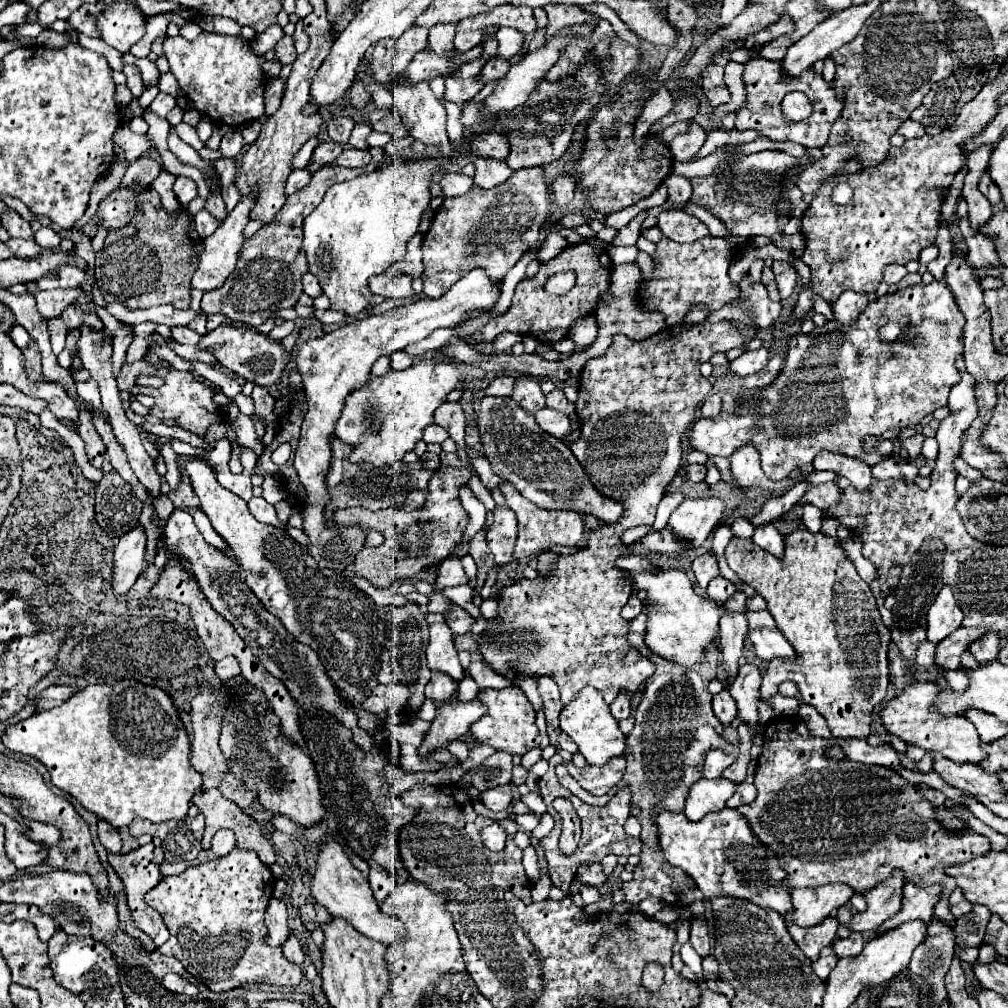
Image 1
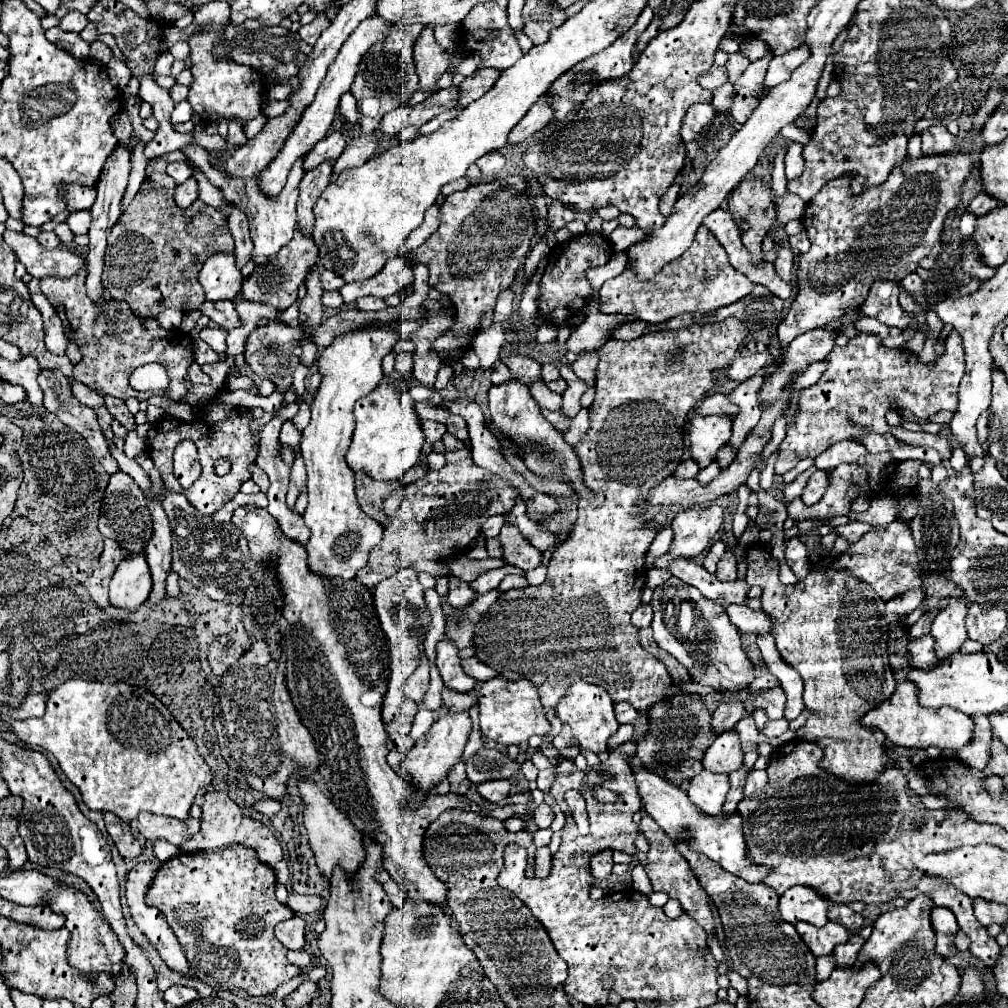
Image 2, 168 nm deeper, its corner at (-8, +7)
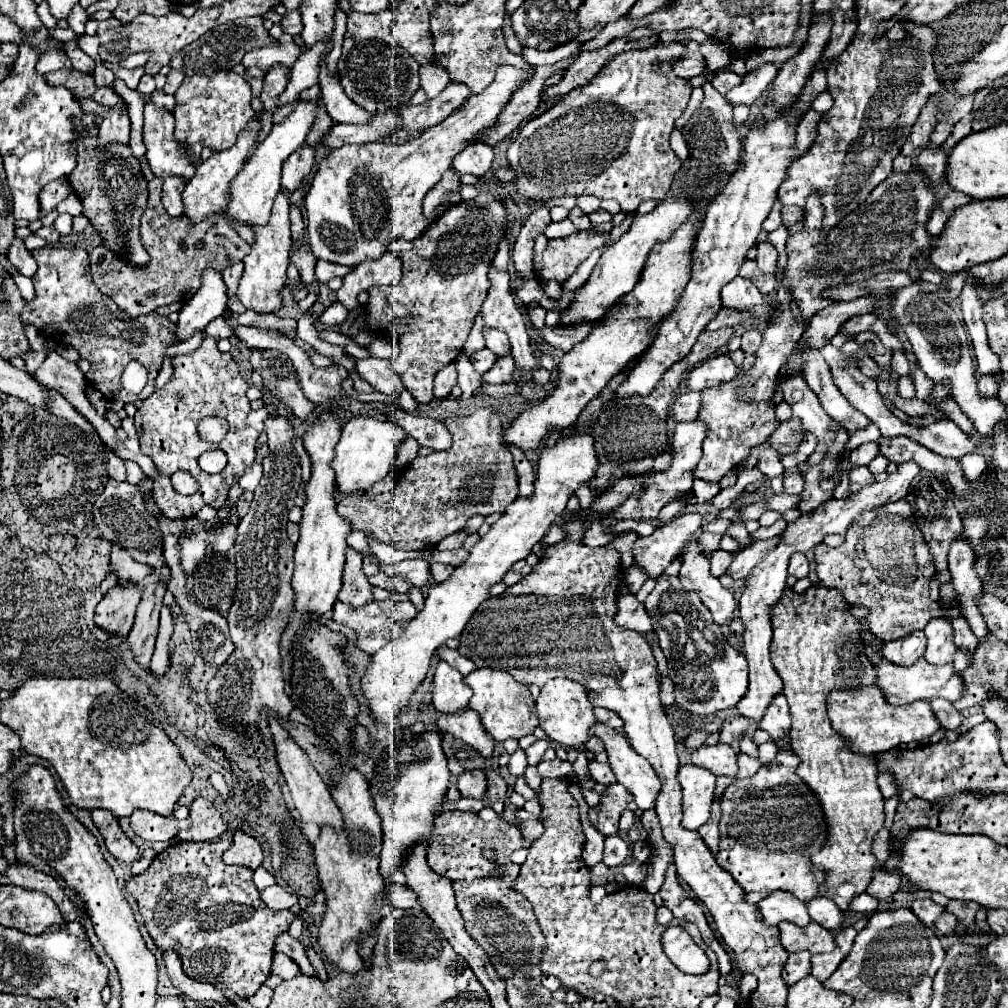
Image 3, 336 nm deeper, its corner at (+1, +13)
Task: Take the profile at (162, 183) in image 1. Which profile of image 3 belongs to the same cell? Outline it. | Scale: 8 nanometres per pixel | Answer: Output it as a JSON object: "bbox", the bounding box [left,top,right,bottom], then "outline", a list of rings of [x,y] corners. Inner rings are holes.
{"bbox":[144,101,196,181],"outline":[[[152,101],[144,105],[144,143],[148,147],[148,163],[156,177],[178,175],[190,181],[196,165],[184,155],[184,147],[174,141],[174,115],[156,107]]]}

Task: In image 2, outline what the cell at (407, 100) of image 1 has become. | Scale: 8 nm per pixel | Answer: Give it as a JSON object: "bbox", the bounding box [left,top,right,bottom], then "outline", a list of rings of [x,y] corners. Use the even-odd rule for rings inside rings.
{"bbox":[415,27,449,89],"outline":[[[425,27],[415,43],[415,67],[419,89],[435,89],[435,81],[449,67],[449,51],[441,49],[433,39],[433,27]]]}

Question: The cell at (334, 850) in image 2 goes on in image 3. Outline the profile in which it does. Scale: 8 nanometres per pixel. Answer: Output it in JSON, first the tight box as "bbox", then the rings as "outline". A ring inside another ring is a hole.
{"bbox":[268,717,344,829],"outline":[[[268,717],[268,725],[270,725],[270,731],[272,731],[274,745],[276,745],[276,755],[278,755],[280,771],[282,771],[282,775],[286,779],[286,785],[288,785],[290,793],[292,793],[292,801],[294,801],[296,811],[300,813],[300,819],[302,821],[316,821],[318,825],[330,825],[334,829],[342,829],[344,823],[342,823],[340,809],[334,803],[328,785],[320,779],[318,771],[310,763],[310,759],[304,753],[304,749],[290,737],[290,733],[282,727],[282,723],[276,717]]]}

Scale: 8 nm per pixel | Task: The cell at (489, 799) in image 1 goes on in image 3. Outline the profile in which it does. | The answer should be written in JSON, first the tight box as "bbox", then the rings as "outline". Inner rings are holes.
{"bbox":[456,769,486,799],"outline":[[[480,769],[460,773],[456,777],[456,789],[462,793],[462,797],[482,799],[486,793],[486,775]]]}

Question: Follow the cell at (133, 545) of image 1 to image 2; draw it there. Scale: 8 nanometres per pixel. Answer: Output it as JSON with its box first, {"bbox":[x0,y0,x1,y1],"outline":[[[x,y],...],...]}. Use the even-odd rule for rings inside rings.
{"bbox":[109,549,151,609],"outline":[[[145,549],[141,553],[129,553],[115,569],[111,577],[109,601],[111,605],[137,609],[151,591],[151,573],[147,567]]]}

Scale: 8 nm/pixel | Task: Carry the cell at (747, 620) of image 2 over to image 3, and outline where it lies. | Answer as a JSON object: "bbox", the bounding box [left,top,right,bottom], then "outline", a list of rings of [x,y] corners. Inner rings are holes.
{"bbox":[680,541,734,625],"outline":[[[690,541],[682,549],[682,569],[680,581],[686,591],[700,595],[700,601],[710,609],[714,623],[726,625],[734,615],[734,595],[724,589],[716,577],[710,573],[710,561],[704,557],[704,547],[700,541]]]}

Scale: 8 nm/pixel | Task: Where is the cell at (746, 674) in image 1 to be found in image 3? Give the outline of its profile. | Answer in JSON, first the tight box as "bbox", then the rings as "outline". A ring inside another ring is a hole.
{"bbox":[760,697,790,743],"outline":[[[776,697],[770,703],[770,709],[766,709],[766,715],[762,717],[760,729],[770,733],[770,739],[774,743],[778,743],[780,739],[790,735],[790,711],[788,711],[788,703],[786,697]]]}

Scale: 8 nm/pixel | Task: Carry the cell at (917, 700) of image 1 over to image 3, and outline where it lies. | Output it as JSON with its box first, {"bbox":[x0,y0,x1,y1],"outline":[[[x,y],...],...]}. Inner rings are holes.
{"bbox":[826,685,940,755],"outline":[[[876,685],[862,687],[856,691],[834,689],[826,697],[826,705],[828,705],[828,719],[834,731],[840,733],[842,739],[846,739],[846,747],[850,751],[862,755],[892,751],[904,743],[930,737],[940,729],[938,719],[934,717],[934,711],[930,709],[928,701],[914,701],[904,707],[894,707],[882,697],[882,689],[876,689]]]}

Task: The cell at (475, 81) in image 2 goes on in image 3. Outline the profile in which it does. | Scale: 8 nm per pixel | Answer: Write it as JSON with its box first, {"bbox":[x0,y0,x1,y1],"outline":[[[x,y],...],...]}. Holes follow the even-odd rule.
{"bbox":[400,85,466,131],"outline":[[[448,85],[436,99],[430,99],[422,105],[404,105],[400,109],[402,127],[410,131],[434,127],[438,125],[438,121],[448,117],[458,105],[462,105],[466,97],[466,85]]]}

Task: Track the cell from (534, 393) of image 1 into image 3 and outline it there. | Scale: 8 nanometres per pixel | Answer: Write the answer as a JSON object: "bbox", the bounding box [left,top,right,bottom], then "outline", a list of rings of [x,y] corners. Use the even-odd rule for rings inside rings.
{"bbox":[482,327,510,355],"outline":[[[484,327],[482,335],[484,335],[484,341],[486,341],[486,347],[490,351],[494,351],[496,355],[510,353],[510,341],[508,341],[506,333],[502,333],[498,329],[492,329],[492,327]]]}

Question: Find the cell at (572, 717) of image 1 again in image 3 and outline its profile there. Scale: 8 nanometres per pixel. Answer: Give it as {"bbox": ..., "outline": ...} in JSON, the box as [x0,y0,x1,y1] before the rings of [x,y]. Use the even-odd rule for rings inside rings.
{"bbox":[536,679,596,747],"outline":[[[550,679],[536,699],[536,715],[542,731],[556,743],[566,747],[580,747],[590,739],[590,729],[596,723],[592,703],[586,699],[586,689],[570,679]]]}

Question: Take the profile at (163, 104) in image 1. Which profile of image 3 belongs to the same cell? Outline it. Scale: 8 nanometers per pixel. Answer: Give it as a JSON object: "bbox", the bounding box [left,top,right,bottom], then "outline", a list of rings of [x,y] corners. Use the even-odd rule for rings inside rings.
{"bbox":[162,69,186,93],"outline":[[[172,69],[172,71],[168,73],[168,81],[166,81],[166,85],[164,85],[162,91],[166,91],[166,93],[174,93],[174,91],[182,85],[184,77],[186,77],[186,75],[184,75],[182,71],[178,71],[178,69],[174,71],[174,69]]]}

